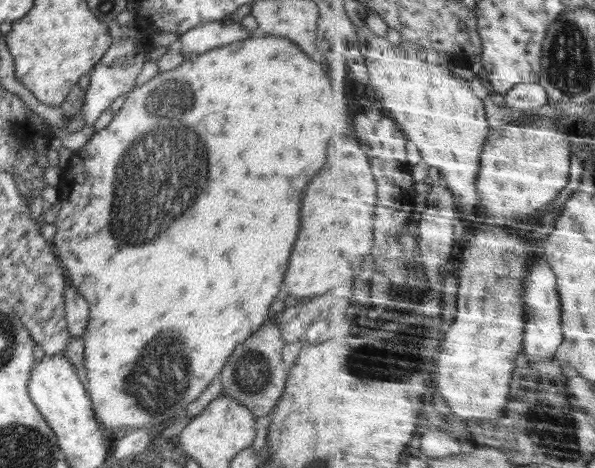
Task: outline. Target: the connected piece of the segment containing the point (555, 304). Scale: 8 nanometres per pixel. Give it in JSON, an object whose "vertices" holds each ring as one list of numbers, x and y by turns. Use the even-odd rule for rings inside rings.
{"vertices":[[538,259,534,262,534,271,529,271,529,277,525,279,526,311,530,311,528,319,528,331,526,331,525,351,532,361,546,361,548,357,554,357,564,343,564,331,562,331,562,297,558,291,556,275,546,259]]}

